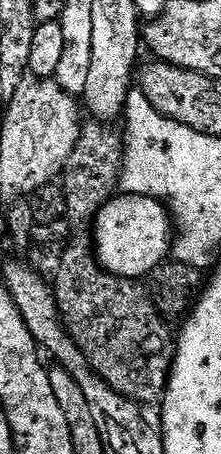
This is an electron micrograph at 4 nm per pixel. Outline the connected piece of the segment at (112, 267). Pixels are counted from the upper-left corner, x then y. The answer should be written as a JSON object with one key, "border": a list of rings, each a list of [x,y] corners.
{"border":[[[122,193],[120,196],[114,196],[106,202],[105,207],[99,213],[97,213],[95,221],[91,226],[91,238],[95,243],[95,257],[110,274],[117,274],[121,278],[131,278],[134,280],[144,279],[147,275],[154,270],[155,267],[160,266],[162,262],[166,261],[170,257],[169,246],[171,250],[171,238],[169,242],[169,230],[171,234],[171,217],[168,209],[162,203],[158,202],[156,198],[144,198],[138,194],[126,194]]]}

